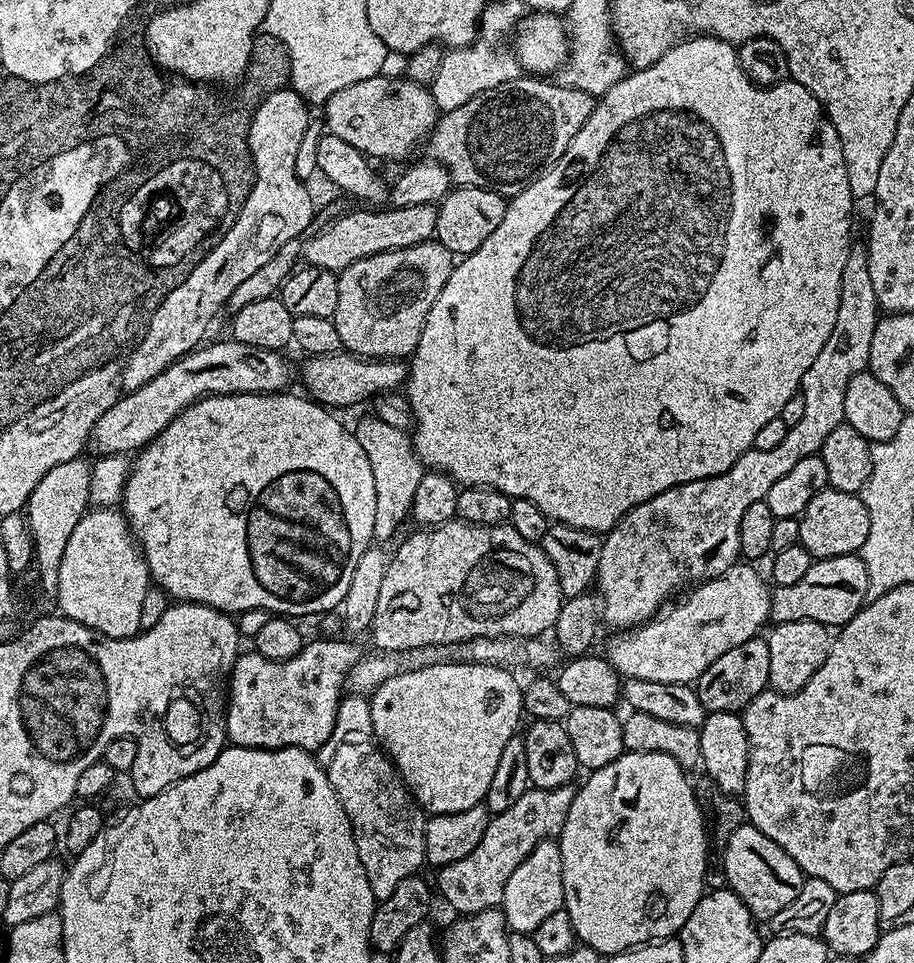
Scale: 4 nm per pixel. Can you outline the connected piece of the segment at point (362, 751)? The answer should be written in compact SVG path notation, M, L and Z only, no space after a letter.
M372 740L337 744L326 771L334 794L338 794L350 818L354 846L358 846L358 858L362 858L362 870L366 870L374 898L377 902L390 898L402 878L415 876L420 867L425 867L424 809L412 797L384 749Z

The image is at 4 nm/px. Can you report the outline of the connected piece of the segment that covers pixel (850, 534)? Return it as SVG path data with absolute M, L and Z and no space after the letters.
M827 487L810 498L810 506L798 518L800 521L800 542L816 560L829 560L835 556L851 556L859 553L866 542L866 534L870 534L870 514L864 501L855 492L839 492Z

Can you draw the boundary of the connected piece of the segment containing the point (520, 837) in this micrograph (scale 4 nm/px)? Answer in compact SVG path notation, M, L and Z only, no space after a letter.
M523 735L512 736L502 749L498 770L494 770L490 790L486 790L483 798L489 813L495 815L488 821L482 842L478 842L466 858L458 858L458 862L450 862L450 866L435 873L434 888L439 899L441 896L456 914L500 908L504 903L506 882L510 874L514 874L518 862L522 862L522 858L526 858L538 842L559 837L566 814L570 814L570 802L574 802L575 797L576 788L572 784L557 788L530 787L526 770L526 742Z

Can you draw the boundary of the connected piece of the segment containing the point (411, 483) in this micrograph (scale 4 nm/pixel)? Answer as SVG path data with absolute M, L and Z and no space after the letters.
M368 414L354 424L358 446L370 462L374 474L374 537L377 541L392 536L403 526L412 514L414 494L418 491L418 482L422 482L425 466L420 455L412 447L411 435L405 429L386 426L374 414Z

